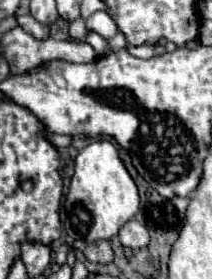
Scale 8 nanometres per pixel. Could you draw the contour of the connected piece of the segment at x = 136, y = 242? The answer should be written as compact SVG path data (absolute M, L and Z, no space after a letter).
M131 219L123 225L123 229L119 231L119 239L121 239L123 247L129 247L129 249L143 249L149 245L147 229L143 225L139 225L135 219Z

